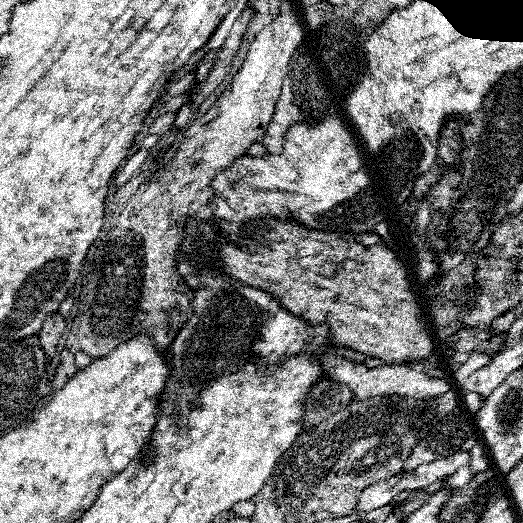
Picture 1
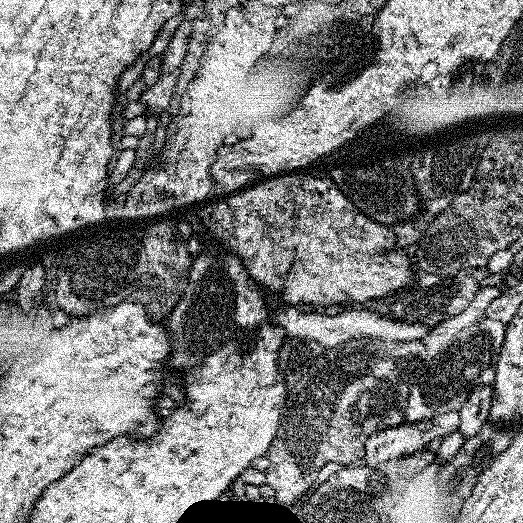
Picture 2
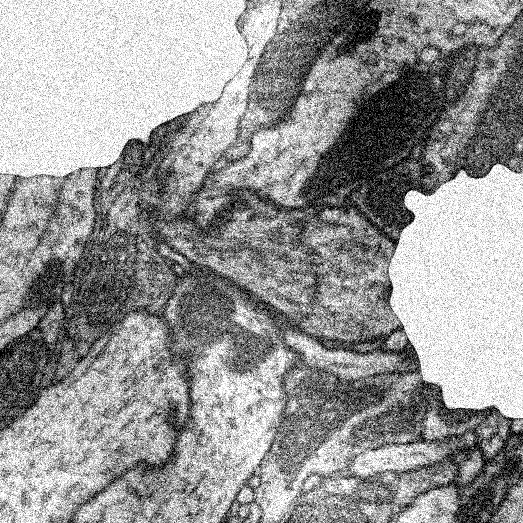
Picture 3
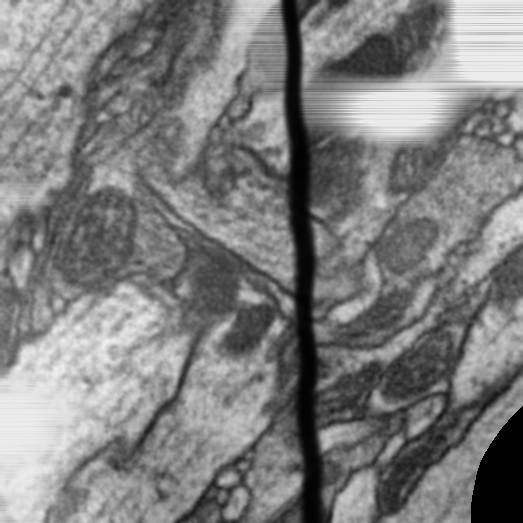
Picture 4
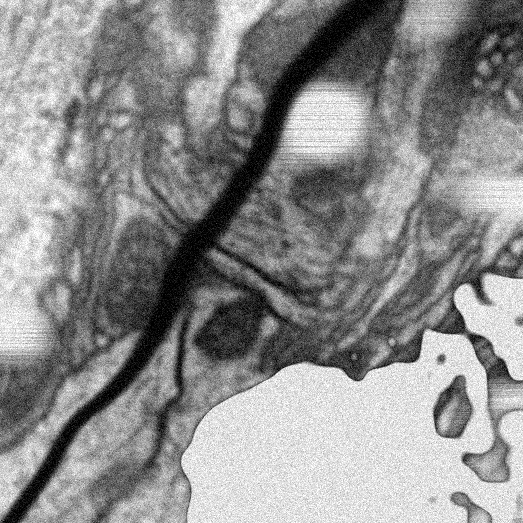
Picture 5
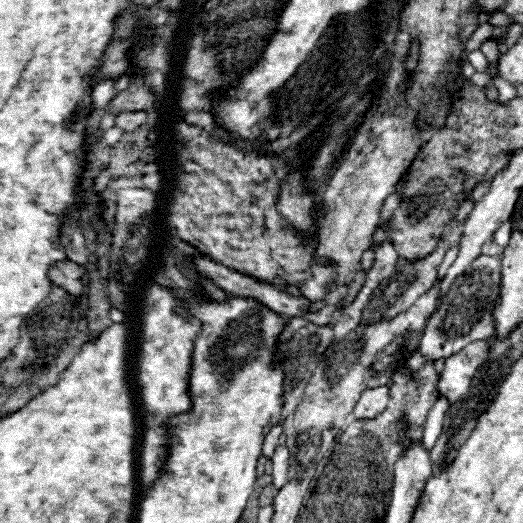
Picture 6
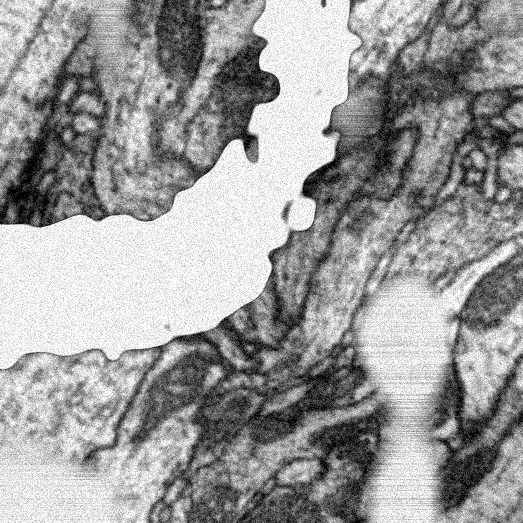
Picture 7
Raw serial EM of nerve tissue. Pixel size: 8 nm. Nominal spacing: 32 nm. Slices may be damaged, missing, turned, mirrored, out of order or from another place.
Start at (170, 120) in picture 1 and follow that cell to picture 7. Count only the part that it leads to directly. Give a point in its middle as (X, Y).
(82, 123)

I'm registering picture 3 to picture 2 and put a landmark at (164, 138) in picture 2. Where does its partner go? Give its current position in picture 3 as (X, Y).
(155, 155)

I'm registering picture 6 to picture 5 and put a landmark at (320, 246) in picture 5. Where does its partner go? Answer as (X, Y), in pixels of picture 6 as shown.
(296, 246)

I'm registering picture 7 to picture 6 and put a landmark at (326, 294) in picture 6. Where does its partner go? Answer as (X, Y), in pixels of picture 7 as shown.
(281, 368)

